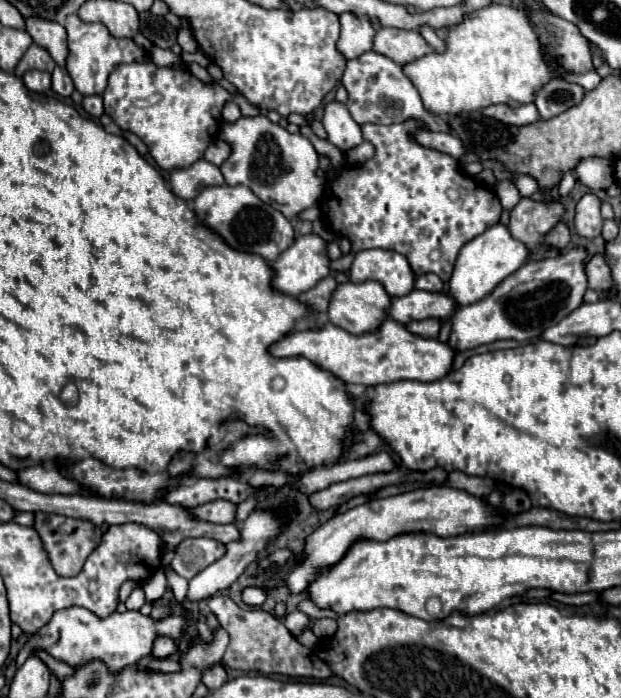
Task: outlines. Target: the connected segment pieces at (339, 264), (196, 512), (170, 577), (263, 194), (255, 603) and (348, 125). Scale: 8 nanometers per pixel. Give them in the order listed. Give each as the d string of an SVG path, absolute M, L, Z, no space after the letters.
M349 252L347 255L342 256L337 260L330 262L330 270L347 273L355 257L353 252Z
M215 500L215 502L207 502L203 506L195 506L189 512L193 512L193 516L197 516L197 520L205 520L205 522L213 522L213 524L235 522L235 504L225 502L225 500Z
M166 565L165 568L167 570L166 578L168 584L171 585L175 600L177 604L182 604L182 601L184 601L186 598L188 581L180 577L178 574L175 574L175 572L169 568L169 565Z
M267 116L241 118L235 124L223 124L221 138L231 146L231 156L221 164L221 172L229 186L245 184L255 196L271 204L289 220L311 206L317 206L325 192L325 178L317 174L319 154L315 146L301 134L289 134Z
M247 586L241 592L241 600L251 608L259 608L267 600L267 588L263 588L263 586Z
M331 102L325 106L323 126L329 134L329 142L341 152L349 152L351 148L363 144L361 126L351 118L345 104L341 102Z

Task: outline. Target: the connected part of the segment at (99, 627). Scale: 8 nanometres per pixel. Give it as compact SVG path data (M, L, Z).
M73 606L67 610L55 612L53 618L45 628L39 630L37 636L31 636L23 650L19 652L15 666L19 668L33 650L43 648L47 650L55 660L67 662L71 668L83 668L85 664L93 660L101 660L111 672L119 672L131 664L137 664L139 660L147 658L153 652L153 642L157 636L167 636L173 640L179 640L187 634L187 616L183 614L169 614L165 618L151 618L143 616L141 612L113 612L109 618L97 618L93 612Z

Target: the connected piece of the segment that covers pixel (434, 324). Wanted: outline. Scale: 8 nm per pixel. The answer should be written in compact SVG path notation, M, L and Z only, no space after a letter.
M429 318L429 320L419 320L419 322L413 320L413 322L407 324L407 330L409 330L411 334L423 336L423 338L437 338L439 328L441 328L441 322L439 322L439 320L433 320L433 318Z

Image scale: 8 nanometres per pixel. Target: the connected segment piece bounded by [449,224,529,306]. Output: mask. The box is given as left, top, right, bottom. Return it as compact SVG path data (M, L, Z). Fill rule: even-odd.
M493 224L491 228L487 228L483 234L479 234L477 238L467 242L459 250L455 270L453 270L453 276L449 280L451 296L461 306L479 302L485 296L491 296L493 290L497 288L497 284L501 284L507 276L511 276L517 268L521 268L527 262L527 258L529 258L529 250L525 248L525 244L515 240L511 236L511 232L507 230L507 226Z

